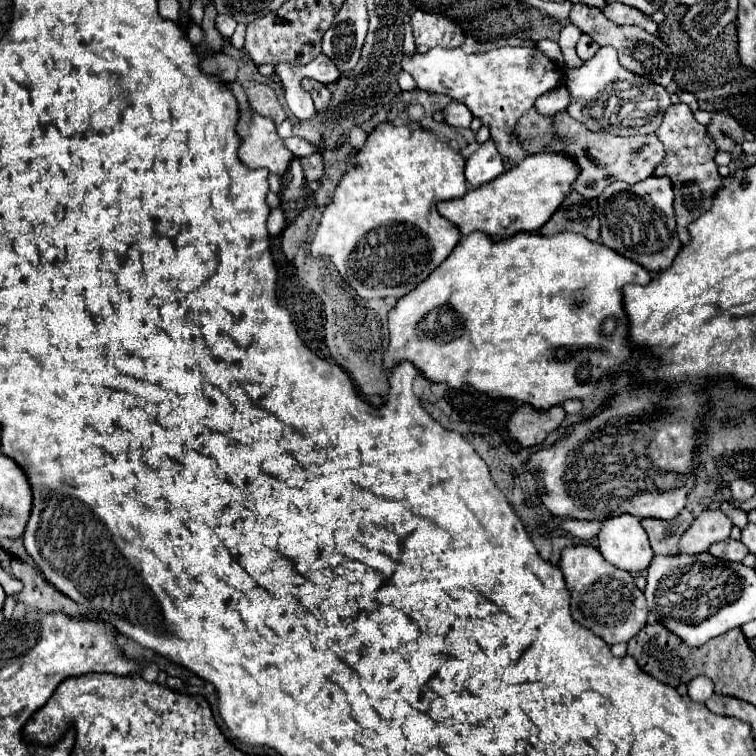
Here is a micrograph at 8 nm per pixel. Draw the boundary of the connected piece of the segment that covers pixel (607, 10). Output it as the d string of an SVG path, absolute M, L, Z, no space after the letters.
M606 3L602 11L604 11L604 15L606 15L610 21L614 21L616 25L636 25L636 27L646 29L648 33L658 35L658 25L656 25L650 17L646 17L646 15L640 13L640 11L634 11L634 9L628 7L628 5Z

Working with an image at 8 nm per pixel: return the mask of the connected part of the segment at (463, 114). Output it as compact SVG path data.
M452 101L446 109L444 109L444 119L450 127L470 127L470 121L472 121L472 113L468 111L466 105L458 103L458 101Z

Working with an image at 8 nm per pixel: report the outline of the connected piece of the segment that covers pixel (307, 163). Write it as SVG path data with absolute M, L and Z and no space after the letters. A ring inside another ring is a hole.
M312 153L304 159L300 159L300 163L302 163L302 169L304 169L304 177L308 181L316 181L318 177L322 177L324 165L322 165L322 155L320 153Z

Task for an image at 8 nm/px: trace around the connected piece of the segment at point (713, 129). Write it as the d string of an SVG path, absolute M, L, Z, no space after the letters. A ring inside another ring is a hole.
M716 111L712 117L712 123L708 125L708 133L714 139L718 151L730 151L734 159L742 155L742 141L744 141L744 129L726 113Z

